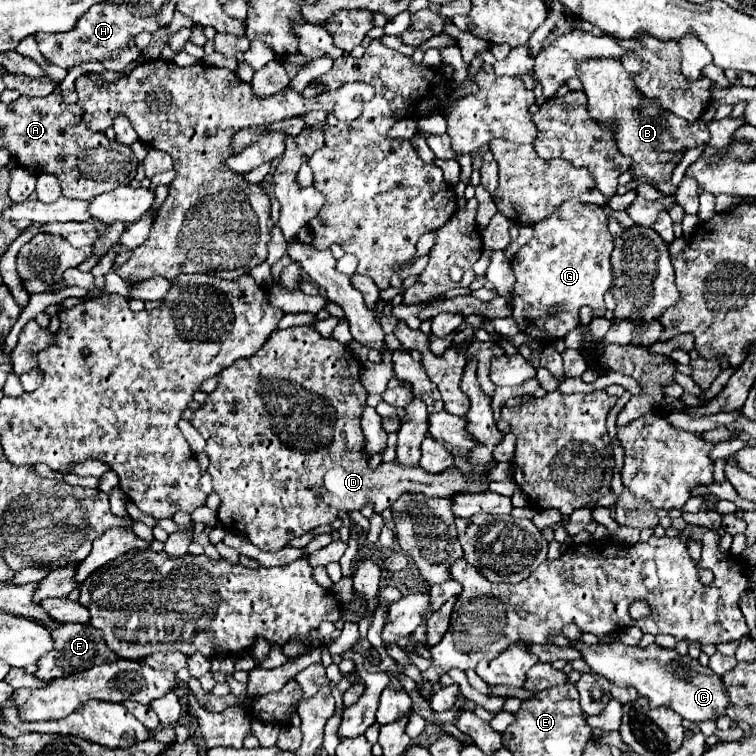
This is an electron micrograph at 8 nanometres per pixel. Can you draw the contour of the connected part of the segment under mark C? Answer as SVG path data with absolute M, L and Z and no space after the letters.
M575 642L575 648L583 652L583 660L601 676L615 682L617 686L635 686L637 692L651 700L655 706L667 706L679 712L683 718L691 722L711 720L717 722L725 716L729 706L729 692L723 686L721 676L717 676L709 666L701 666L699 660L687 656L679 656L677 650L661 648L651 644L647 648L625 646L623 642L613 644L595 644L587 646L583 642Z

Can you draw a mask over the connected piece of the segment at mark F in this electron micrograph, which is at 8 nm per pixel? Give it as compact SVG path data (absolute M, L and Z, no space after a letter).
M63 624L63 628L53 630L55 634L55 646L51 652L47 652L47 656L41 656L37 660L37 672L35 676L43 682L49 682L53 678L59 676L67 676L73 672L83 672L85 668L91 668L95 664L105 664L105 662L113 662L117 656L113 654L113 650L109 650L109 646L103 640L103 634L99 634L91 624Z

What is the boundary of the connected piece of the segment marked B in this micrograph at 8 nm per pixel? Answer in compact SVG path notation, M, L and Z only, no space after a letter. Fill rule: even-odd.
M593 58L589 62L579 64L579 80L583 82L583 90L589 98L589 116L591 120L603 124L607 130L613 130L615 144L623 156L629 156L633 180L649 178L651 182L659 184L671 178L677 162L675 156L681 150L691 150L695 146L703 146L709 142L709 128L703 120L689 124L681 120L673 112L663 112L655 100L649 106L641 108L643 94L635 88L633 78L624 70L619 60L614 58ZM669 152L673 154L671 162L659 162L659 154Z

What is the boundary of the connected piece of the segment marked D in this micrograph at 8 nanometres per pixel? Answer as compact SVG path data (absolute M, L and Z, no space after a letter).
M311 326L275 330L257 354L237 360L219 376L221 380L215 392L193 412L191 424L207 442L207 472L213 478L213 492L221 498L217 516L223 528L245 536L261 550L277 552L287 546L291 538L333 522L339 510L359 510L367 500L373 502L375 512L383 512L405 492L451 498L471 484L471 476L455 466L439 474L425 472L419 466L403 468L395 462L369 468L369 456L361 452L363 432L359 426L361 412L367 404L367 390L361 382L361 362L353 358L347 346L333 336L323 338Z

